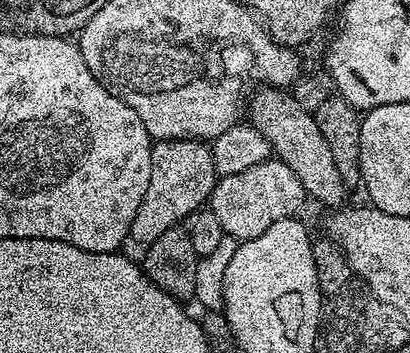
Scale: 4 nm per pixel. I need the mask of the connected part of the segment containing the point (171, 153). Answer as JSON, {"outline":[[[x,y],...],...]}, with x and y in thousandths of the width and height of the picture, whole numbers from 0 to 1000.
{"outline":[[[415,391],[410,402],[380,399],[368,416],[368,496],[354,567],[324,612],[315,666],[324,688],[341,686],[356,703],[393,669],[466,615],[473,595],[488,592],[524,541],[529,496],[512,411],[502,399],[473,391]]]}

